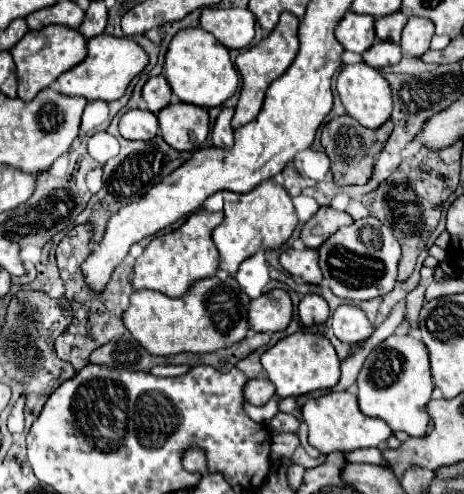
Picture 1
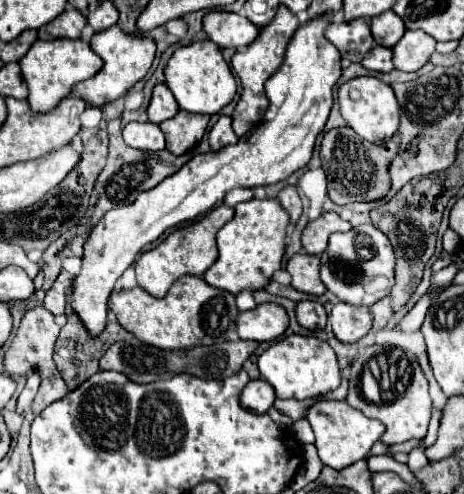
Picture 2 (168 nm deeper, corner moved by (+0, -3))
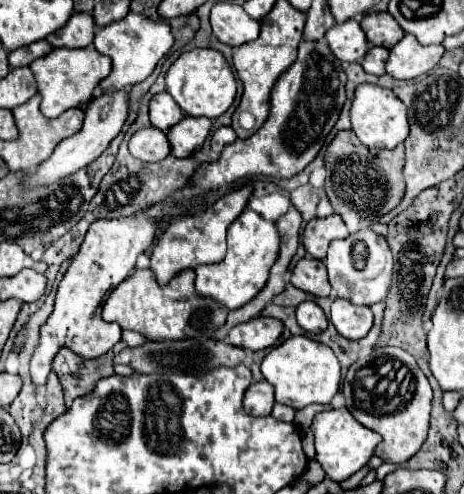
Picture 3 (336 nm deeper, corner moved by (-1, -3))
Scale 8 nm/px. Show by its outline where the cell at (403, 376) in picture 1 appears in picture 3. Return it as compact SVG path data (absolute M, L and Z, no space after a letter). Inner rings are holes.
M373 349L369 357L353 363L347 371L341 393L345 395L345 407L349 413L353 413L353 417L363 427L383 437L381 445L375 449L375 455L385 463L407 463L425 443L431 419L433 391L423 371L417 367L413 355L405 353L403 349Z

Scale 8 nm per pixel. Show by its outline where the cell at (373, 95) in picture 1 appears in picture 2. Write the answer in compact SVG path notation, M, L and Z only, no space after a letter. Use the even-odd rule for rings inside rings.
M354 77L338 87L338 103L340 103L340 113L346 119L346 123L364 139L372 143L382 143L390 139L398 131L398 121L400 121L400 107L394 97L394 91L390 85L376 77Z

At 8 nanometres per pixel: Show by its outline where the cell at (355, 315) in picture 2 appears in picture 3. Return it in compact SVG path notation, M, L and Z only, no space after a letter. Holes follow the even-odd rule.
M335 299L331 305L331 323L345 339L361 339L373 327L373 313L367 305L353 305L345 299Z

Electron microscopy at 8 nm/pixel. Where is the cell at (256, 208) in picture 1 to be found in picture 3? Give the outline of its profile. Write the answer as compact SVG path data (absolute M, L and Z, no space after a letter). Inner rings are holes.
M245 209L227 231L227 255L221 263L201 265L195 269L195 293L215 301L219 307L237 309L249 303L269 279L269 269L279 253L279 233L273 221L263 219L253 209Z

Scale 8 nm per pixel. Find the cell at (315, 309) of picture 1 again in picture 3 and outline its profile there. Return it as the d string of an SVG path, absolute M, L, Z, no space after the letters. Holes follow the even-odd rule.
M305 301L297 307L297 323L309 333L323 333L327 329L327 317L313 301Z

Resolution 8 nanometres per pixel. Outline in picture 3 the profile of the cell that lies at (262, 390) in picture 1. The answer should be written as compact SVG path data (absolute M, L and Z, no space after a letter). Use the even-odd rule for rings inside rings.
M259 381L259 383L251 383L249 389L245 391L245 401L243 407L249 415L257 415L257 417L265 417L271 413L275 403L273 397L273 387L267 381Z

